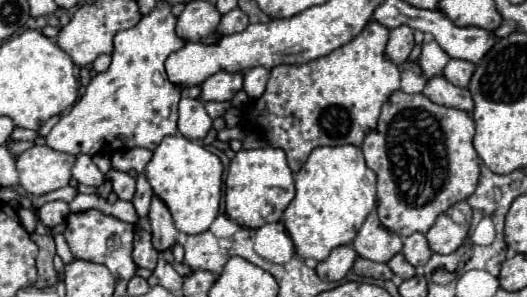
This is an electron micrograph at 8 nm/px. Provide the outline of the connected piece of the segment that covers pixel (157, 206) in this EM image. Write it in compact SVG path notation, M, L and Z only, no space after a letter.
M158 197L152 199L148 219L152 223L152 245L154 245L154 249L158 253L172 249L178 243L178 231L172 223L172 215L170 215L168 207Z

